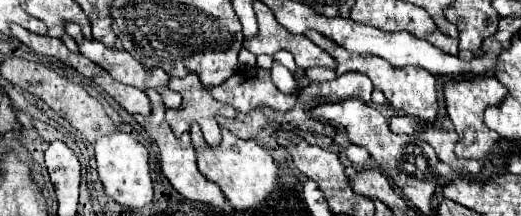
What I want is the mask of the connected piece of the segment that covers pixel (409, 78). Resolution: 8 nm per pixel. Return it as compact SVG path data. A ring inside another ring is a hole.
M307 31L305 35L309 35L309 39L313 43L317 43L321 49L325 49L335 61L337 61L337 75L349 73L349 71L359 71L363 75L367 75L373 81L375 89L381 89L383 95L387 97L389 105L395 107L395 111L403 113L403 115L411 115L417 117L419 121L425 123L433 123L437 119L437 111L439 111L439 103L437 103L437 87L435 87L435 77L423 69L395 69L391 67L385 59L375 57L375 55L359 55L359 53L349 53L343 47L339 47L337 43L333 43L329 37L317 33L317 31Z

